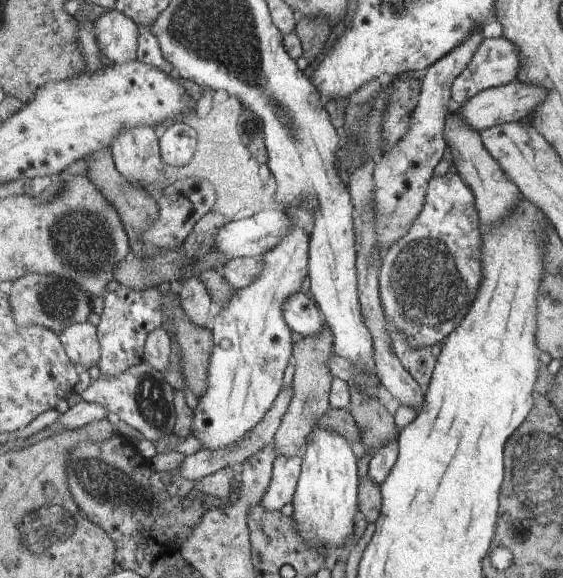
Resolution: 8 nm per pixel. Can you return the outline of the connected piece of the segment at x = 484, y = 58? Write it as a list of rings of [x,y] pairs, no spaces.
[[[506,36],[484,38],[470,65],[455,79],[452,88],[454,106],[460,108],[480,92],[516,81],[520,68],[519,47],[511,39]]]

